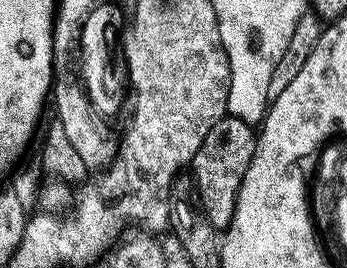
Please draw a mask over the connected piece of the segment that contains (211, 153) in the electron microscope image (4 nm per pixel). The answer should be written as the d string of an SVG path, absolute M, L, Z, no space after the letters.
M225 115L221 121L214 123L214 127L210 127L210 135L206 135L202 147L198 147L198 155L194 155L190 176L196 185L200 209L217 231L227 230L228 224L232 222L242 179L256 150L256 139L253 126L237 117Z

